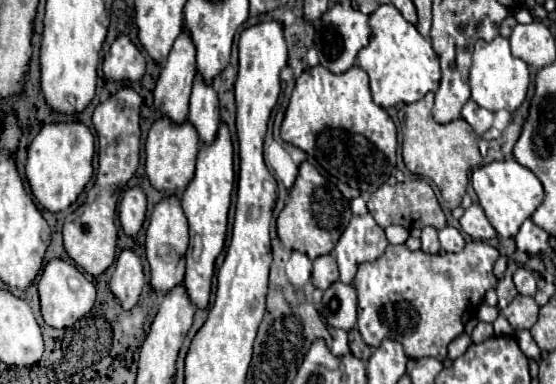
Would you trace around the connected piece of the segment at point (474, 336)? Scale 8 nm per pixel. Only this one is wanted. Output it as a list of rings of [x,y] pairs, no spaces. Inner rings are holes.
[[[479,321],[470,337],[473,343],[480,343],[494,336],[494,329],[491,323]]]

